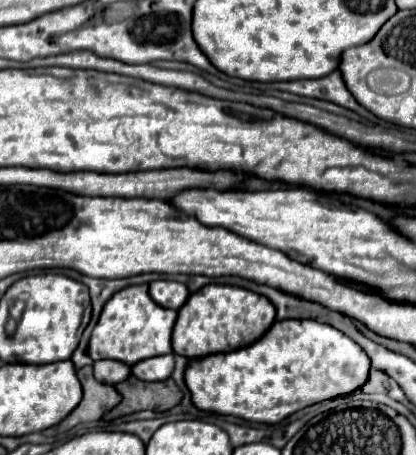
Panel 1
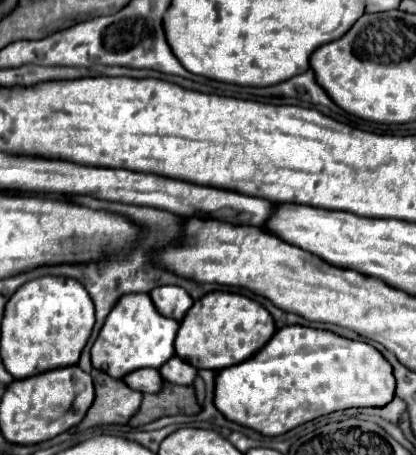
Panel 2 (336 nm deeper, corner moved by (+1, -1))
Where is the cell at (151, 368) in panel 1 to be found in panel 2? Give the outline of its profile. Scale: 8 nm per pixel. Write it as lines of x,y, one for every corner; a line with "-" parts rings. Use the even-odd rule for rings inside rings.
172,357
168,359
162,367
160,367
160,373
164,377
164,381
170,381
170,383
176,383
176,385
192,385
194,383
194,377
196,377
196,369
182,361
180,357

